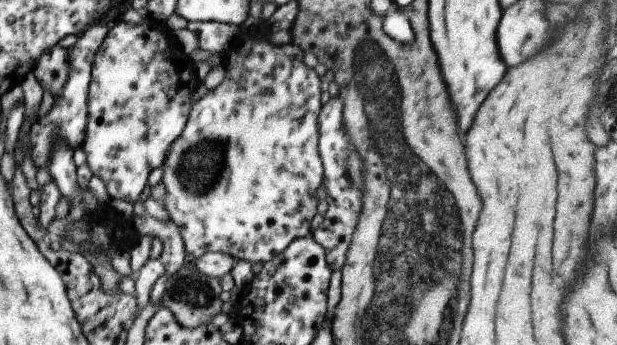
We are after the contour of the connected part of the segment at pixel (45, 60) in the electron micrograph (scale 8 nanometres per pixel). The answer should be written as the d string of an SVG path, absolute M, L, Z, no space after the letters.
M56 44L37 58L34 67L34 76L37 78L43 91L48 91L50 95L57 96L64 86L69 73L68 49L58 47Z

